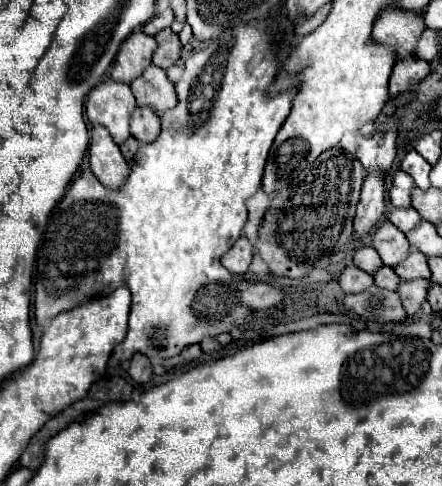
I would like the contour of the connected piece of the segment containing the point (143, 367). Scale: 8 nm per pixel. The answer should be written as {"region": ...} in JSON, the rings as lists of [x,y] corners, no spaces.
{"region":[[[135,353],[133,359],[131,359],[131,367],[129,367],[129,375],[133,381],[137,383],[149,383],[151,377],[153,377],[153,367],[151,367],[151,361],[141,355],[141,353]]]}

